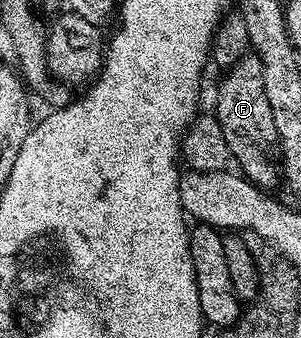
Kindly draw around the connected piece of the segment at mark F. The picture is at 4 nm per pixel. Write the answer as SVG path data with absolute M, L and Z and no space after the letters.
M254 56L242 58L236 66L230 67L227 74L219 82L219 87L215 90L215 107L213 113L215 119L221 124L221 132L225 132L225 144L227 145L228 155L233 159L243 177L258 186L264 192L271 192L275 185L280 185L281 170L271 159L271 150L277 146L277 128L273 128L273 111L269 109L269 99L265 97L265 76L261 74L261 60Z

